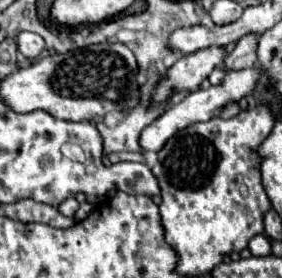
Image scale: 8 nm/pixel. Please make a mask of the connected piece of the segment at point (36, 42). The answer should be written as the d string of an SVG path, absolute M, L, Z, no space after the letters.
M21 32L17 36L17 46L25 58L37 58L41 54L41 50L45 48L45 42L35 32Z

